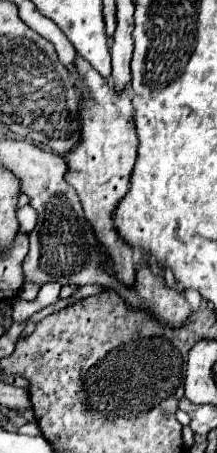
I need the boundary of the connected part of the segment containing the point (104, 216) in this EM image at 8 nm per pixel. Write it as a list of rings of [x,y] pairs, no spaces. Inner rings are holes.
[[[77,57],[77,71],[81,73],[81,81],[89,87],[91,99],[83,97],[83,105],[81,105],[81,121],[83,121],[81,135],[83,137],[81,137],[81,143],[73,151],[69,151],[69,155],[65,157],[69,165],[65,179],[69,185],[75,187],[83,203],[85,217],[95,229],[97,239],[101,239],[105,253],[111,257],[115,277],[125,285],[133,285],[133,279],[135,279],[133,247],[129,247],[125,239],[121,239],[121,235],[115,231],[115,225],[113,225],[113,213],[117,209],[117,203],[129,191],[129,179],[131,179],[131,171],[137,157],[137,135],[135,135],[133,125],[129,123],[133,115],[131,91],[125,89],[123,93],[117,95],[115,89],[111,89],[107,81],[101,79],[101,75],[97,75],[97,71],[93,71],[93,67],[89,67],[89,63],[85,63],[85,59],[81,57]]]

